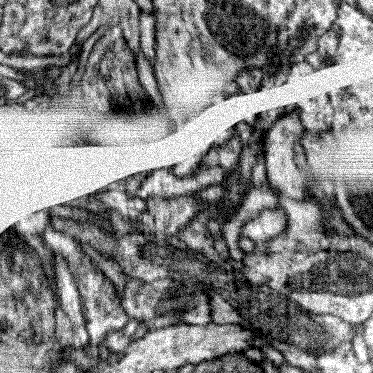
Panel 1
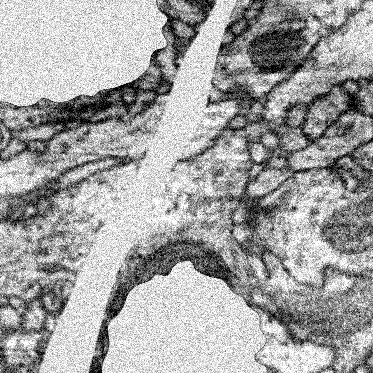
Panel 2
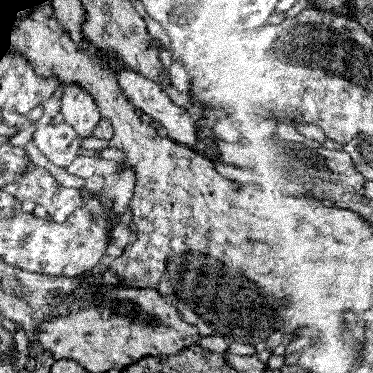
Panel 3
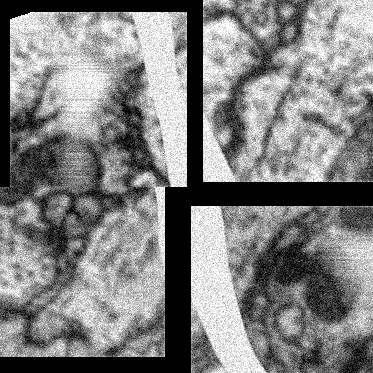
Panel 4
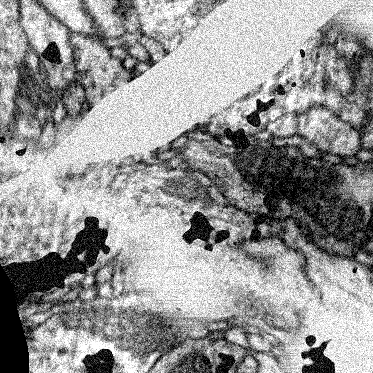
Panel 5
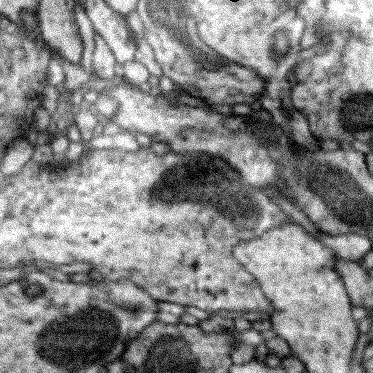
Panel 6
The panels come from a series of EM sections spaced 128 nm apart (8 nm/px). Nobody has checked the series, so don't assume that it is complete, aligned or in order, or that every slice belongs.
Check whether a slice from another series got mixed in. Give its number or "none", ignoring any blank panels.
4

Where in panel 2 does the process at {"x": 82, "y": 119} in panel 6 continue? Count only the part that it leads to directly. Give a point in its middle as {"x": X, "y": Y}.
{"x": 295, "y": 119}

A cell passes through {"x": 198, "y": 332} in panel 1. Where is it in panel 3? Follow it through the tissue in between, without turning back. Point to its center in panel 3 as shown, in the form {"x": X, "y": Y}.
{"x": 107, "y": 327}

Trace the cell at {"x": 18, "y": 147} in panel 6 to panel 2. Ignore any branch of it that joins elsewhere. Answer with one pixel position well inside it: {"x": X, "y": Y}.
{"x": 351, "y": 131}

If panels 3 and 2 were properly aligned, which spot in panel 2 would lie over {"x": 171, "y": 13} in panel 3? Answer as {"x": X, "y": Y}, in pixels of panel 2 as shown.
{"x": 206, "y": 2}

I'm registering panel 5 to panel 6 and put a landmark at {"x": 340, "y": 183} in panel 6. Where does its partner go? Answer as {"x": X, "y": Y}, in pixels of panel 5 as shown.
{"x": 334, "y": 197}

